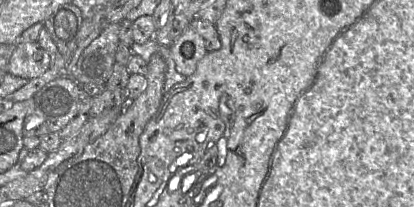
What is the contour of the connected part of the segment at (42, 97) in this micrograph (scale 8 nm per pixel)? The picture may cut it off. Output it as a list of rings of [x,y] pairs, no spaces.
[[[59,76],[34,96],[34,109],[25,119],[24,136],[40,137],[59,133],[78,111],[79,84],[69,76]]]

